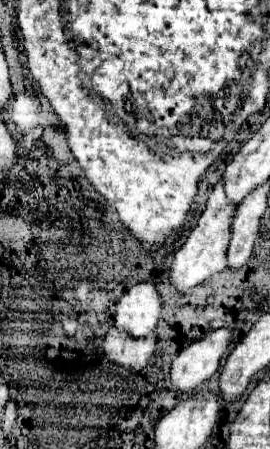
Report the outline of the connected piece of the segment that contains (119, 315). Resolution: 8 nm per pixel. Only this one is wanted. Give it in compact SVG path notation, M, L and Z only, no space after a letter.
M157 276L141 280L119 300L115 310L115 326L125 328L135 336L149 334L157 328L161 306L163 302L157 290Z

